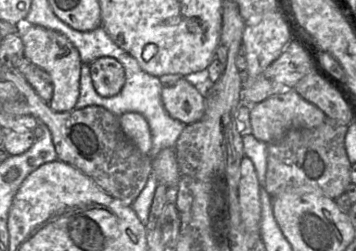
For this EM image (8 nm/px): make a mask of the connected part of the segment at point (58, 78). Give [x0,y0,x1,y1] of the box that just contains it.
[20,25,82,112]

